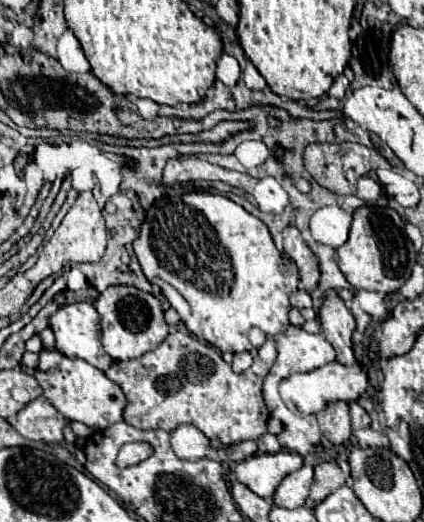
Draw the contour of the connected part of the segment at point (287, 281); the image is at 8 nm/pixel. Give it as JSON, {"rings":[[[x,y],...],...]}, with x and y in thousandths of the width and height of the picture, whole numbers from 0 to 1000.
{"rings":[[[453,368],[420,379],[382,375],[344,402],[330,448],[311,471],[340,529],[377,548],[439,628],[519,674],[557,678],[594,670],[585,636],[599,625],[632,644],[670,636],[684,625],[679,598],[689,586],[679,571],[703,548],[703,510],[656,483],[632,433],[542,379],[495,368]]]}

